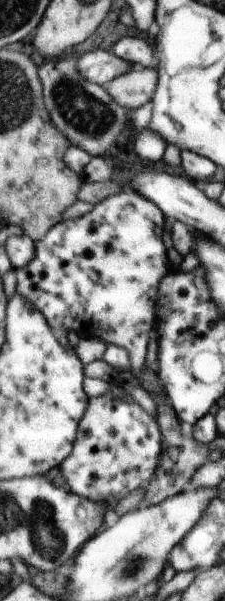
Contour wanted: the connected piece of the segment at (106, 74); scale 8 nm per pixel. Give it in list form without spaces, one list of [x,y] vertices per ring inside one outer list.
[[[102,49],[90,51],[75,61],[80,78],[100,86],[130,72],[128,70],[131,66],[132,64],[115,57],[112,51],[103,51]]]

